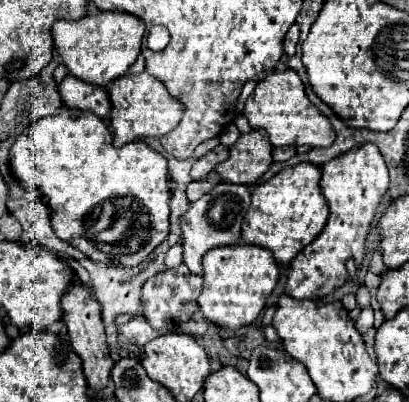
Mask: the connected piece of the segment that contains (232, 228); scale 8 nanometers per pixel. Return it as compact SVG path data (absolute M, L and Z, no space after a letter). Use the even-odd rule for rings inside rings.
M220 182L210 192L206 192L202 198L190 204L186 210L186 216L180 220L182 230L182 248L184 248L184 264L194 274L202 274L202 256L218 246L236 244L240 240L240 226L244 220L244 214L250 206L250 192L246 186Z

